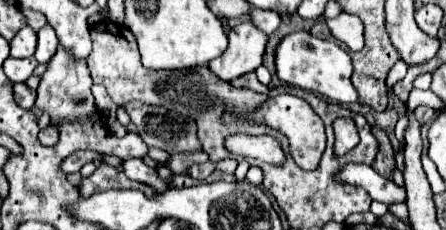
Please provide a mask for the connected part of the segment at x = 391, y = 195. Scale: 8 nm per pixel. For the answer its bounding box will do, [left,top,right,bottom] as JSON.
[336,162,406,204]

